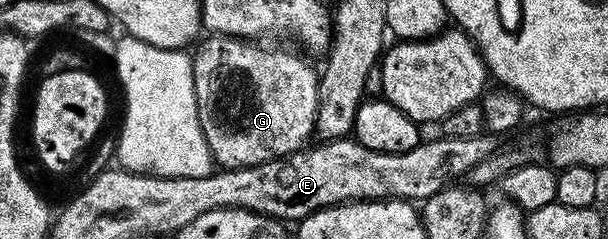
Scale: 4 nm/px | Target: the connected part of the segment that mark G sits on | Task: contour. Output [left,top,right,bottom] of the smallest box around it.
[192,36,319,170]

